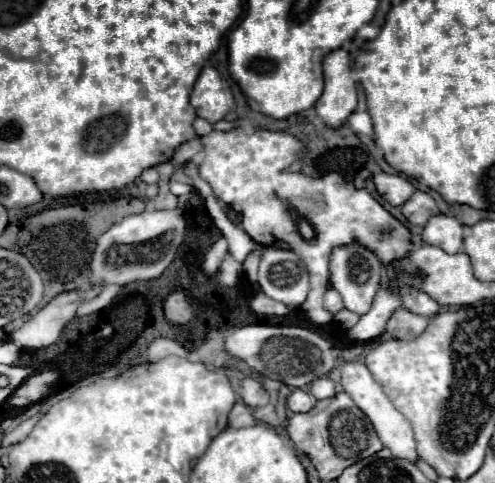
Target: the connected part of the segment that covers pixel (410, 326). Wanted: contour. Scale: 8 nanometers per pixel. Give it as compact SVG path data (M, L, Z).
M400 307L392 313L392 317L386 323L386 331L394 339L412 341L416 339L428 325L428 317L418 317L416 313L410 313L406 307Z

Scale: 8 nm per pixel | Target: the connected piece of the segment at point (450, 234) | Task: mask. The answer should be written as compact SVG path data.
M434 215L424 227L422 239L430 245L444 249L446 253L458 253L464 241L464 225L454 217Z

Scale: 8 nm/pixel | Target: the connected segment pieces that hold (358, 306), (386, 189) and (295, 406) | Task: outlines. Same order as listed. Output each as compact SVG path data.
M358 243L334 249L334 253L330 257L330 283L342 295L346 309L350 309L358 315L364 315L374 301L380 281L382 281L382 263L370 249L360 247Z
M376 173L374 183L378 193L390 203L390 205L404 205L416 191L416 187L402 175L388 175L388 173Z
M294 389L288 397L288 409L294 413L306 413L316 405L316 397L306 389Z

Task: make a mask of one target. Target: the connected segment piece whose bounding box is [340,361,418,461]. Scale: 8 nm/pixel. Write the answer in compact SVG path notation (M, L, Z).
M350 361L342 365L342 389L352 397L352 401L366 413L366 417L372 421L380 441L384 443L384 447L388 447L394 457L400 459L408 459L408 461L416 461L418 453L416 453L416 443L412 437L412 427L406 421L406 417L392 405L392 401L386 397L386 393L382 391L382 387L372 379L372 373L368 371L368 367L360 361Z

